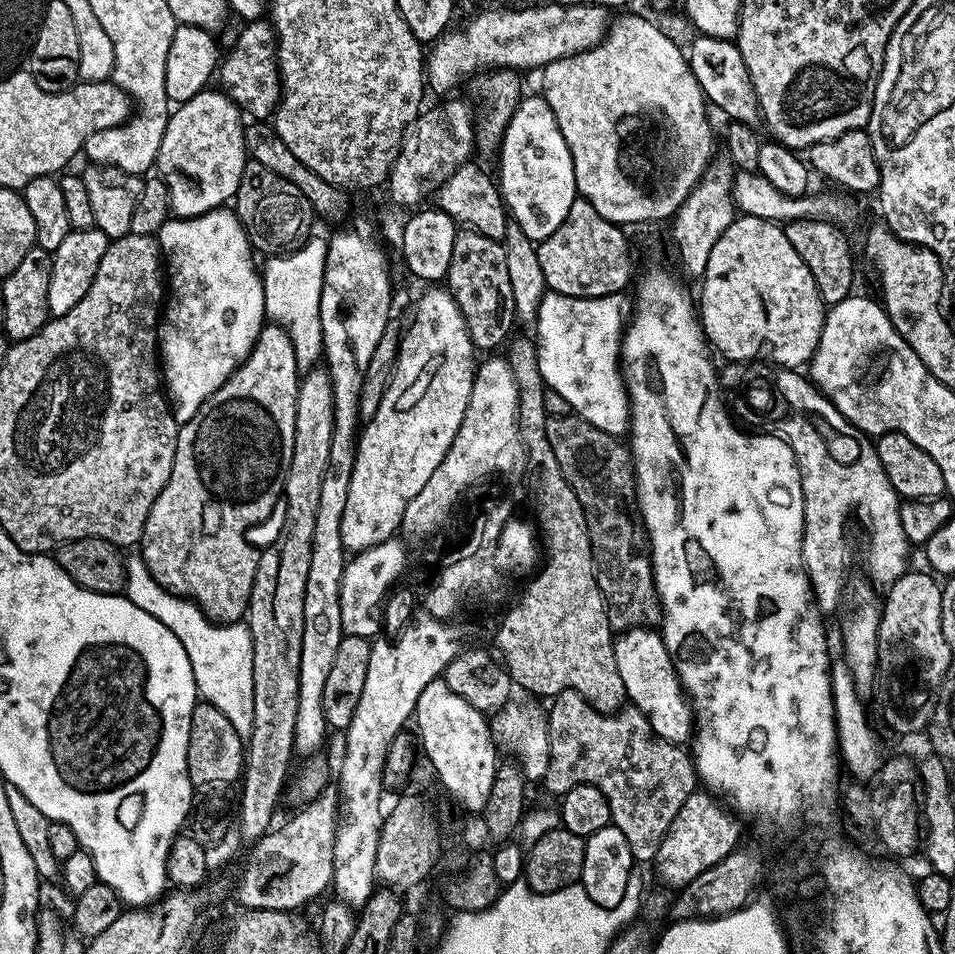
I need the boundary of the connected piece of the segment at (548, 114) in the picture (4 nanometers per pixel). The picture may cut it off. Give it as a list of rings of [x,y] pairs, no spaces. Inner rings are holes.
[[[543,95],[527,96],[517,103],[498,149],[498,189],[507,215],[522,228],[526,238],[539,242],[562,226],[578,193],[570,150],[566,138],[562,138],[562,130],[558,130],[554,110]]]

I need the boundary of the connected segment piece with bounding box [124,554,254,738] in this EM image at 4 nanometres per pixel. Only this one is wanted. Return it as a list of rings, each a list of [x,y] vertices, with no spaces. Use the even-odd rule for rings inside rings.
[[[129,555],[126,560],[124,592],[127,593],[128,600],[134,602],[134,606],[138,606],[138,610],[146,610],[146,614],[158,618],[158,622],[162,622],[162,626],[169,628],[178,638],[178,642],[182,642],[182,650],[186,650],[186,654],[190,658],[190,666],[194,670],[197,693],[208,692],[207,703],[218,706],[218,710],[222,710],[222,714],[226,714],[226,719],[234,726],[234,730],[238,730],[240,736],[247,738],[251,735],[254,726],[254,686],[250,683],[254,678],[254,650],[252,649],[252,635],[247,623],[218,624],[209,620],[197,604],[193,604],[185,597],[173,596],[172,593],[167,592],[150,574],[143,555],[135,555],[132,557]],[[236,676],[244,676],[244,680],[248,682],[232,684],[235,682]]]

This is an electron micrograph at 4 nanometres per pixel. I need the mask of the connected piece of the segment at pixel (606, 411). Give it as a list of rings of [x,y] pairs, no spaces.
[[[548,290],[540,300],[537,308],[534,330],[536,336],[536,357],[538,370],[542,374],[545,385],[562,394],[569,409],[581,416],[586,422],[598,426],[606,434],[617,438],[630,426],[630,409],[624,386],[618,355],[622,343],[622,325],[626,316],[620,313],[619,295],[615,296],[567,296]]]

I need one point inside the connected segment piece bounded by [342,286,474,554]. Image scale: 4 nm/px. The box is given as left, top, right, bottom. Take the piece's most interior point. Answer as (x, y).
(396, 451)

